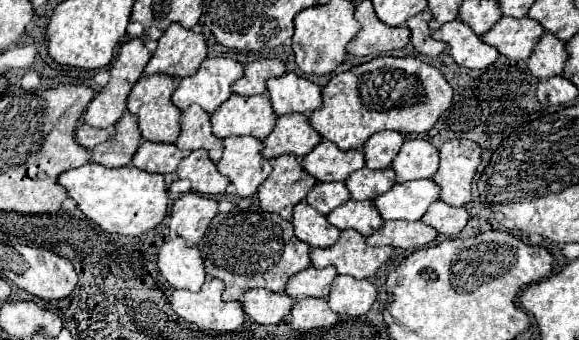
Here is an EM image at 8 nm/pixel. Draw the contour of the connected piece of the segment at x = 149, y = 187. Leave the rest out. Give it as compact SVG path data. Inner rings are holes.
M87 163L77 169L63 171L57 177L67 191L67 195L77 203L79 211L97 223L101 229L119 235L141 235L149 229L155 229L167 215L167 187L163 175L147 173L133 165L107 169L97 163Z

